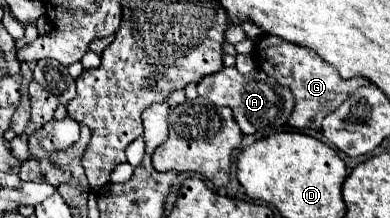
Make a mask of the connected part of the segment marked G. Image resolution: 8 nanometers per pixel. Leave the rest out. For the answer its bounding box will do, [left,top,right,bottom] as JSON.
[250,35,370,129]

